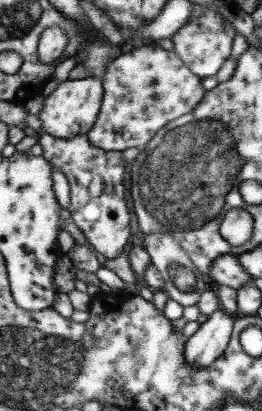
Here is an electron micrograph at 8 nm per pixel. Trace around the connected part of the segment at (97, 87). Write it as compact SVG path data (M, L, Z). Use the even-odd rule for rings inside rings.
M89 76L76 80L66 79L51 95L45 97L43 108L38 114L42 121L40 132L60 138L87 134L98 121L105 94L104 80L101 78Z

